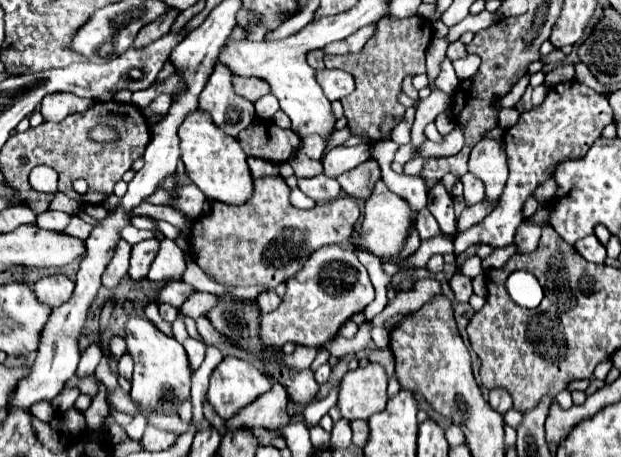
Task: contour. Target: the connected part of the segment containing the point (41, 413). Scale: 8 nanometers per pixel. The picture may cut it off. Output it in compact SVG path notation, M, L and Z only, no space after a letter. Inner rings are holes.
M40 401L40 403L32 405L30 413L32 413L36 419L40 419L42 423L50 423L50 421L54 419L54 409L50 407L48 401Z

